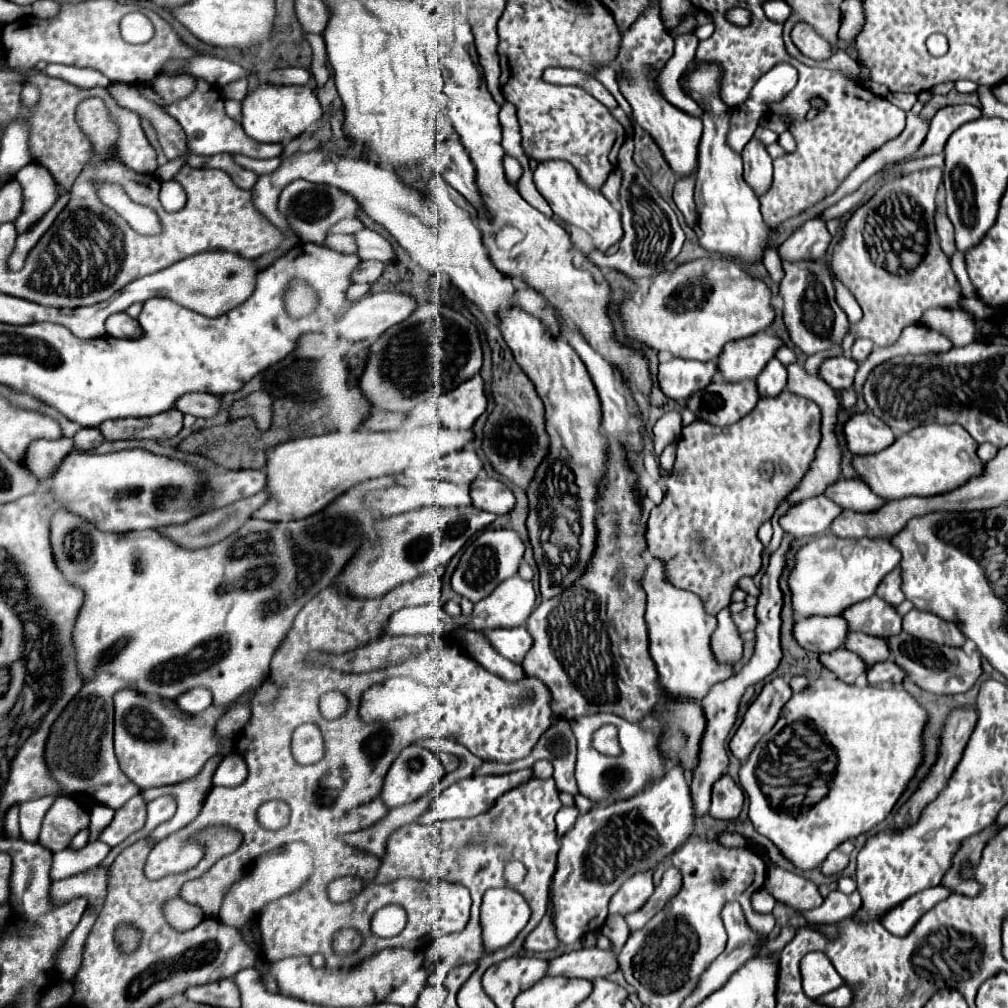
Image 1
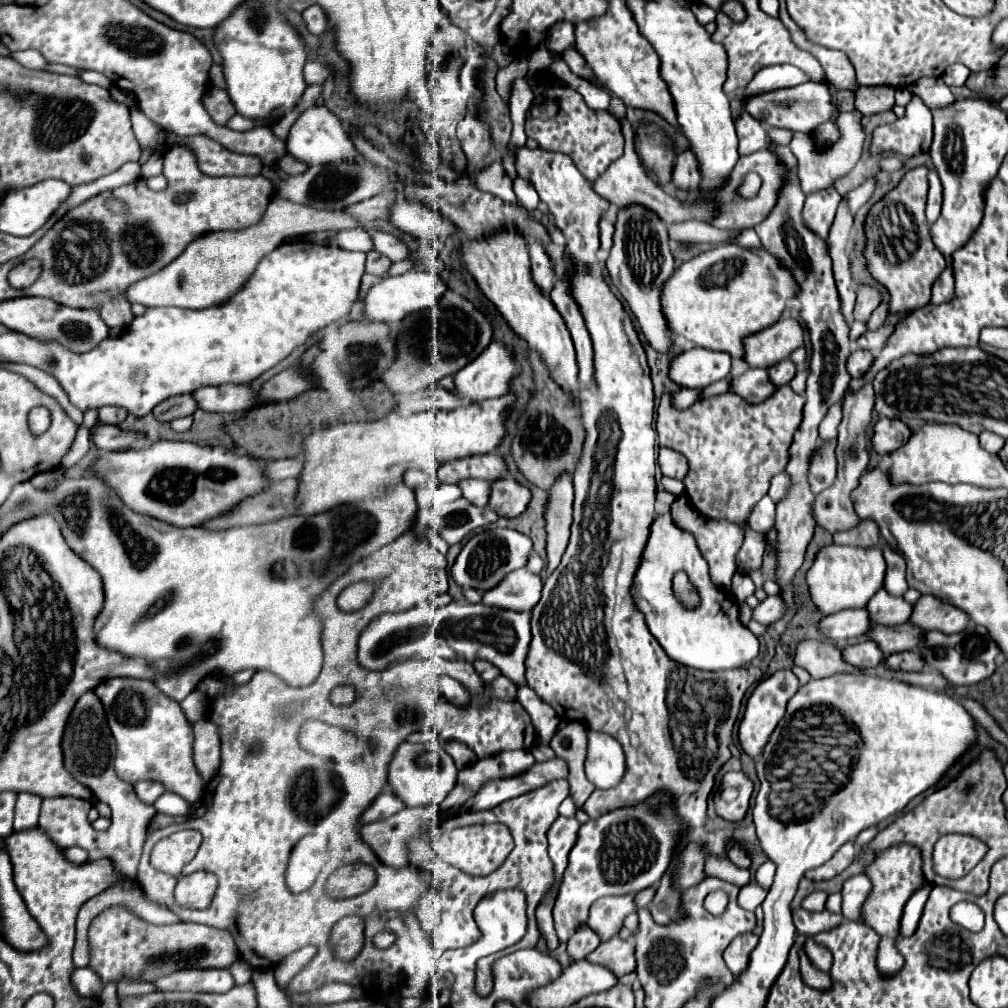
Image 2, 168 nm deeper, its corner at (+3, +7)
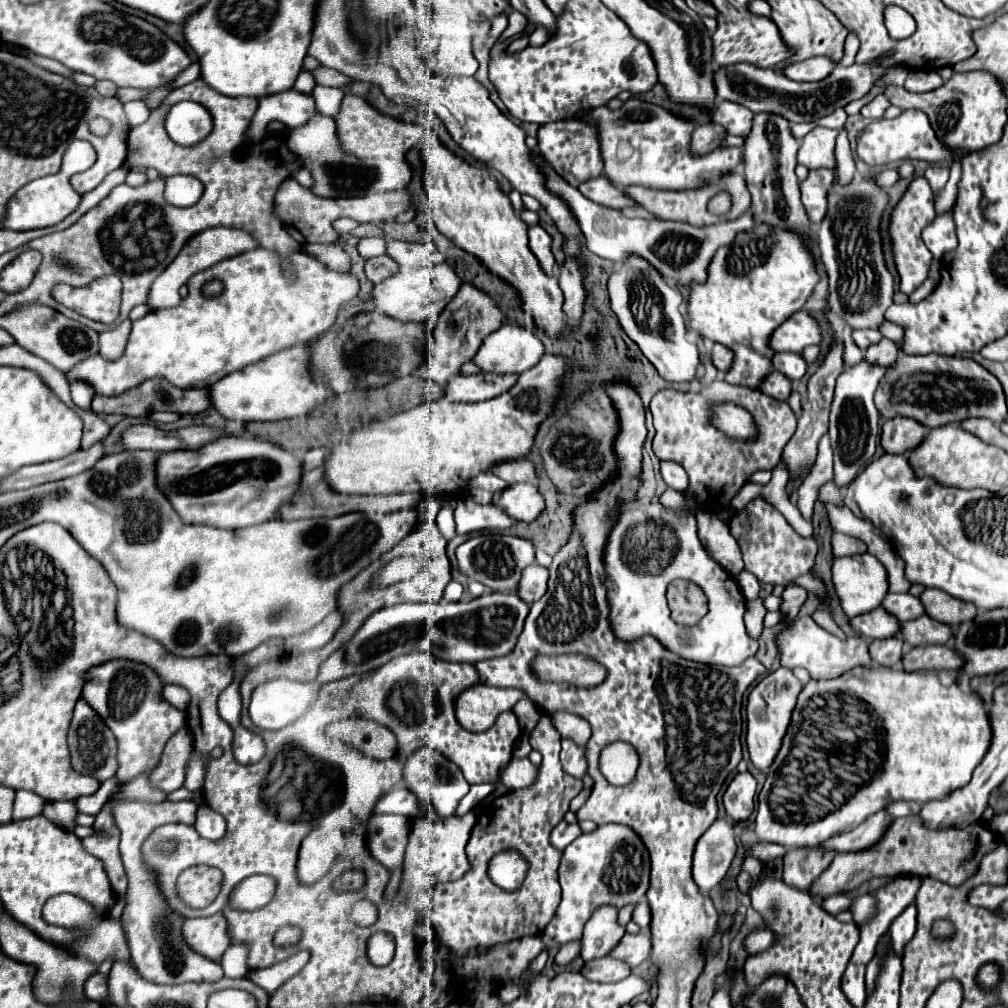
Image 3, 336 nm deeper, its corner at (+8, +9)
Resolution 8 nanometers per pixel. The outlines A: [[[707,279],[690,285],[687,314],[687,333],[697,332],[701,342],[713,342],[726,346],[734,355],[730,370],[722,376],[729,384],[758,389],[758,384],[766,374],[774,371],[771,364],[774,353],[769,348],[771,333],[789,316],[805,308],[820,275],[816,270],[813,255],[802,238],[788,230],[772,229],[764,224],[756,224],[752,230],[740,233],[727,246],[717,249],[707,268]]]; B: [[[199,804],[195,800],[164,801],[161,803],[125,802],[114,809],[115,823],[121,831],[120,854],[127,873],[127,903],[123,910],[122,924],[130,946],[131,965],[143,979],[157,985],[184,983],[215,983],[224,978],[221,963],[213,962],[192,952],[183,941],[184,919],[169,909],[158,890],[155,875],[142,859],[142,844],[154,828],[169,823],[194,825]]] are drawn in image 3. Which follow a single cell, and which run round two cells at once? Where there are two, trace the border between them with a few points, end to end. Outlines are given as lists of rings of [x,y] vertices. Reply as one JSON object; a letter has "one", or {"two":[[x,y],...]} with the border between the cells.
{"A":"one","B":"one"}

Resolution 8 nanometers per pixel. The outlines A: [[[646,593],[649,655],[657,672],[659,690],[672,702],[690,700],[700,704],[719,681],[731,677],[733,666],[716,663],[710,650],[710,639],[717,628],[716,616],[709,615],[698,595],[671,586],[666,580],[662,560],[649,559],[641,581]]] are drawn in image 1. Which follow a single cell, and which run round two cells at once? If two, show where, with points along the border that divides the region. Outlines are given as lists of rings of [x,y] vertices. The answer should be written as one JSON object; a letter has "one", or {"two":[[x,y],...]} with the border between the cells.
{"A":"one"}

